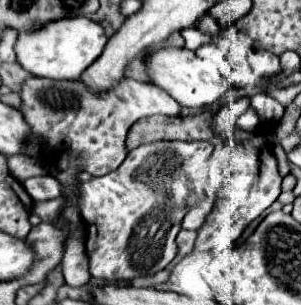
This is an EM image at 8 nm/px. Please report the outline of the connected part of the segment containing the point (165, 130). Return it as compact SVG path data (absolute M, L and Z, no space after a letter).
M212 112L194 116L148 116L140 118L128 134L128 150L156 140L212 140Z

